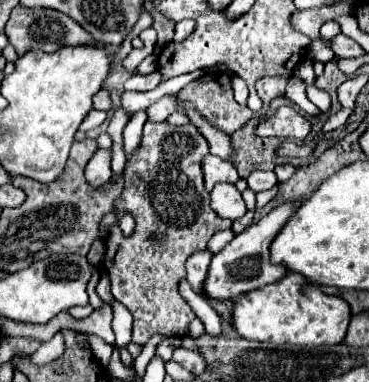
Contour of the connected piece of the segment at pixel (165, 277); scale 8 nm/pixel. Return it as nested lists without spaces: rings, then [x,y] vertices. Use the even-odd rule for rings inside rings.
[[[146,121],[138,149],[126,159],[124,189],[122,195],[114,201],[114,209],[118,213],[130,213],[136,221],[136,227],[130,237],[124,237],[120,229],[108,233],[104,269],[112,279],[112,295],[120,303],[124,303],[134,317],[132,341],[138,345],[144,345],[156,333],[166,333],[166,335],[172,333],[176,337],[184,335],[188,323],[196,317],[194,311],[178,293],[178,281],[186,277],[184,263],[194,251],[206,249],[206,243],[214,233],[228,229],[232,225],[230,219],[222,219],[210,209],[210,193],[204,191],[204,179],[200,167],[200,161],[206,153],[208,153],[208,143],[194,125],[178,127],[168,123],[158,125]]]

